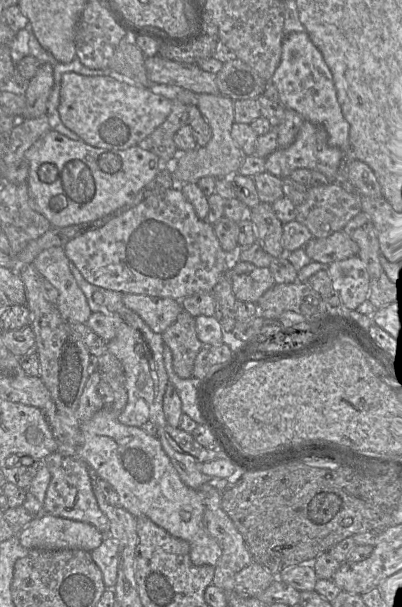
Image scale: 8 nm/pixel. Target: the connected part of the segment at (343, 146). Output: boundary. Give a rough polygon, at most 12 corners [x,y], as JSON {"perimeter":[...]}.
{"perimeter":[[306,31],[285,36],[280,103],[354,159],[332,72]]}

